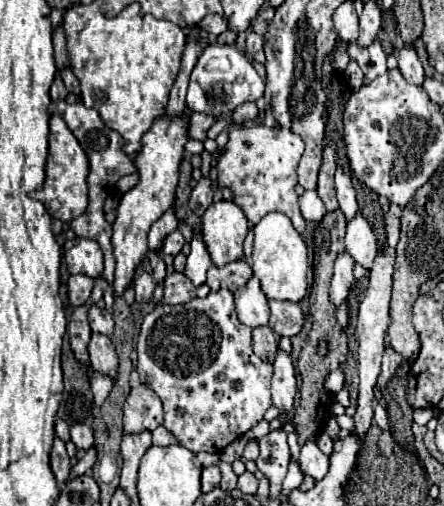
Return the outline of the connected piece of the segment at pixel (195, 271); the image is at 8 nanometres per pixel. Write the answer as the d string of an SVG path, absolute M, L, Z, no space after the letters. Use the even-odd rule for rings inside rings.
M202 228L194 230L192 240L190 240L190 254L186 258L186 266L182 270L182 274L186 278L190 278L190 282L194 286L200 286L206 282L206 272L212 266L212 258L208 254L208 248L202 240Z

